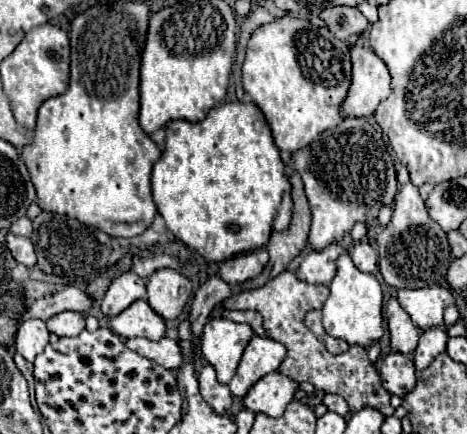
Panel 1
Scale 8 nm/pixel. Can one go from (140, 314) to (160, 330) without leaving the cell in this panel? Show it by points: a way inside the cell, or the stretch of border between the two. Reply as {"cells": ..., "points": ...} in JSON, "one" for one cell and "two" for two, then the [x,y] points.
{"cells":"one","points":[[152,319]]}

